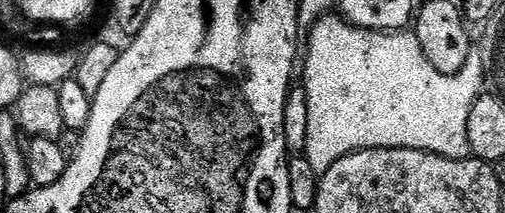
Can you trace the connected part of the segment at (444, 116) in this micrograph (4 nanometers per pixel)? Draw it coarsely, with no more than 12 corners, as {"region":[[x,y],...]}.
{"region":[[320,19],[305,156],[466,158],[482,53],[437,72],[414,32]]}

